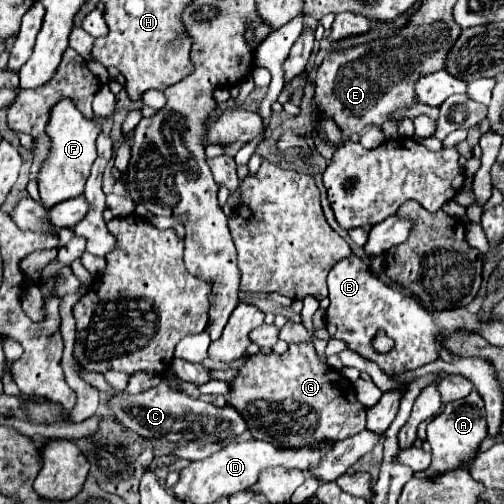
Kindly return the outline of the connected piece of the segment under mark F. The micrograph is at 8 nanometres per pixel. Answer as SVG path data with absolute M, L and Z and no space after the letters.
M63 98L53 106L51 118L47 124L47 136L51 138L51 148L49 148L49 156L47 156L47 160L41 166L39 176L37 176L41 204L45 208L55 206L55 202L63 202L67 198L75 198L75 196L83 194L85 182L87 182L89 172L91 172L91 164L97 158L95 140L101 132L103 132L101 122L85 118L77 110L73 100Z

